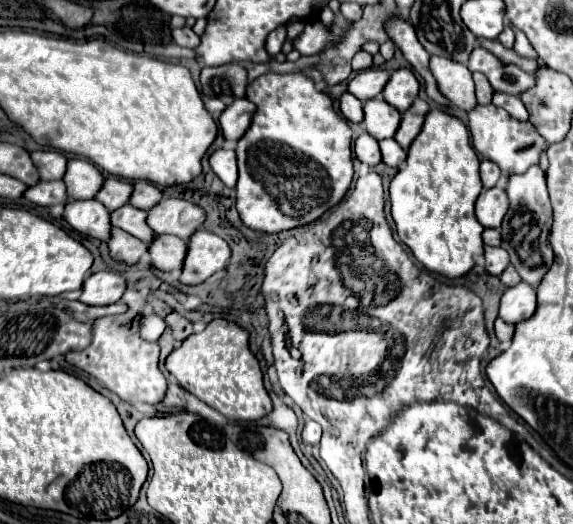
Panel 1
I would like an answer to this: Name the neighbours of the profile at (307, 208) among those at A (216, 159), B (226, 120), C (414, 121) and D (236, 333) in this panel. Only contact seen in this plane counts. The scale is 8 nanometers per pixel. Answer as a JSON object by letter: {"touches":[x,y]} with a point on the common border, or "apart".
{"A":{"touches":[237,170]},"B":{"touches":[251,116]},"C":"apart","D":"apart"}

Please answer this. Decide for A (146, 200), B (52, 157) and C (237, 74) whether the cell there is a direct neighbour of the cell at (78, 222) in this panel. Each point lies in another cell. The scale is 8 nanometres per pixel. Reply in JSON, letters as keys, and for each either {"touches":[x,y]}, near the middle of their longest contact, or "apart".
{"A":"apart","B":"apart","C":"apart"}

